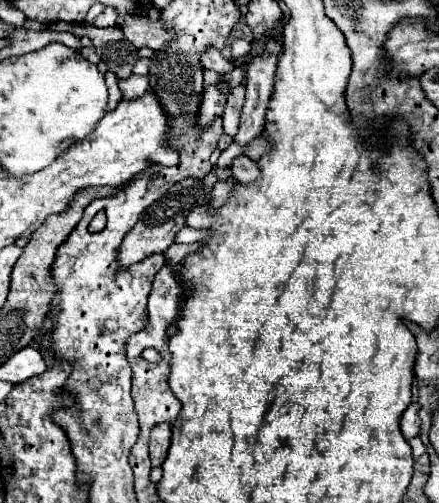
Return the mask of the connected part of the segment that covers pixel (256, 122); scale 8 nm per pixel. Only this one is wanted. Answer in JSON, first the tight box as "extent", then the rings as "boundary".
{"extent":[234,43,280,147],"boundary":[[[270,43],[266,51],[260,57],[254,57],[252,63],[248,65],[246,101],[242,107],[240,129],[234,135],[234,141],[240,147],[246,147],[264,131],[266,109],[268,109],[270,95],[272,95],[272,87],[274,87],[278,53],[280,53],[280,45]]]}

